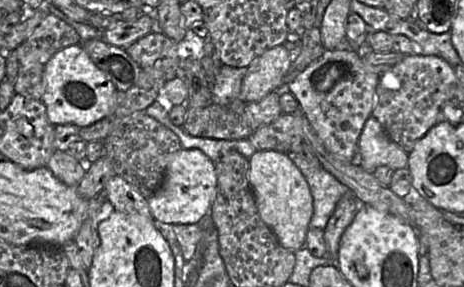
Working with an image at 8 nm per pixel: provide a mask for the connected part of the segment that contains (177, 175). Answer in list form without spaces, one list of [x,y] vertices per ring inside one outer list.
[[[181,148],[170,161],[159,189],[147,198],[155,220],[167,224],[195,224],[209,210],[216,195],[217,176],[215,163],[199,149]]]

